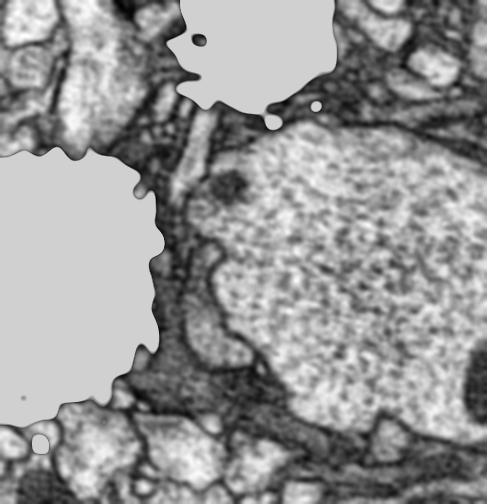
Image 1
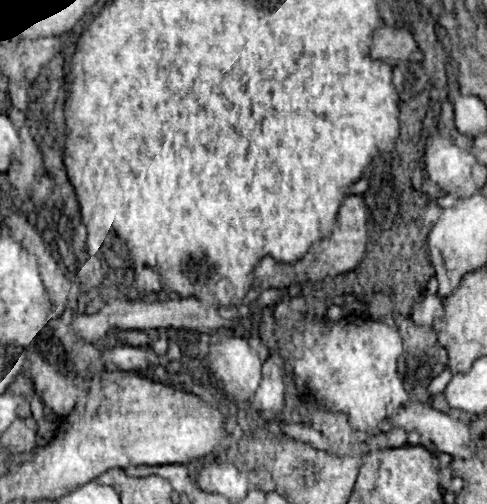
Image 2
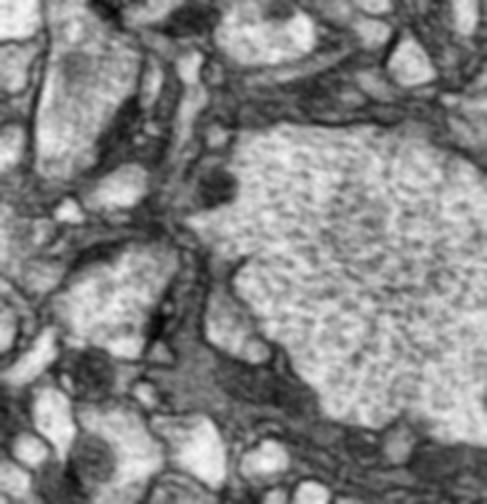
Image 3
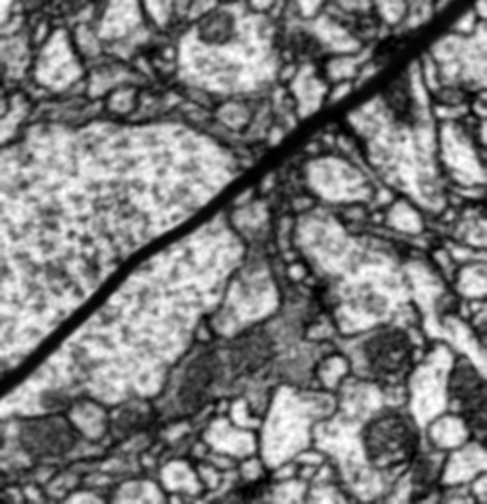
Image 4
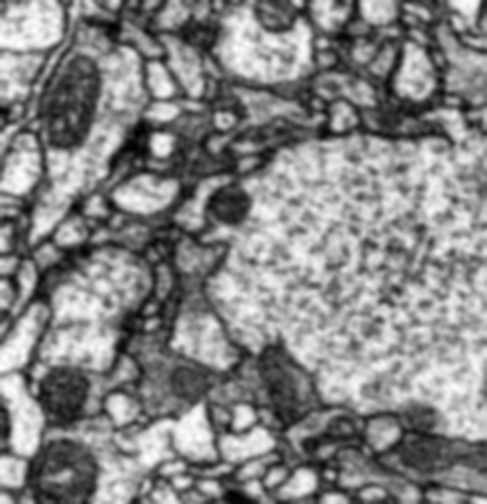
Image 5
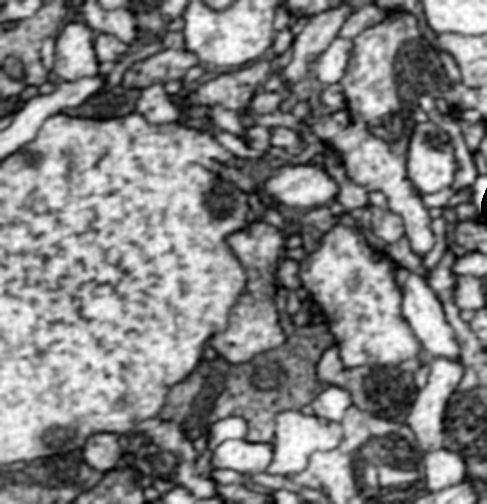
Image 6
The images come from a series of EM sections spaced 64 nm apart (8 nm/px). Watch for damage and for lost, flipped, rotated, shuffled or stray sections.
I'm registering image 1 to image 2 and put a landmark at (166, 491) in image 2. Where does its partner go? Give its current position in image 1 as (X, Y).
(29, 90)

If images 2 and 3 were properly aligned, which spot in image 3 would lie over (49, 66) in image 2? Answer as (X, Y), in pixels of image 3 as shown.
(471, 138)

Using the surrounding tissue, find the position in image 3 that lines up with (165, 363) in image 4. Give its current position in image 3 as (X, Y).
(318, 387)

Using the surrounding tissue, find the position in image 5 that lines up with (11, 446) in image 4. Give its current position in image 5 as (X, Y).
(461, 463)

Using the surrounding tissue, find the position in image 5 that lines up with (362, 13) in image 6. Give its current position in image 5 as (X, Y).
(129, 30)

